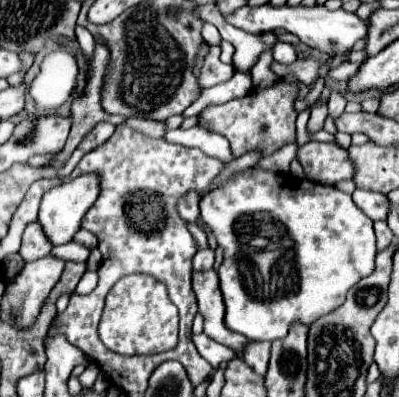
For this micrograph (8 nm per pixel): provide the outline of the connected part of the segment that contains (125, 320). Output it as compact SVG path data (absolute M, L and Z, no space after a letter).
M128 275L108 293L98 325L100 341L122 355L148 355L174 349L178 343L178 309L166 295L166 287L148 275Z

